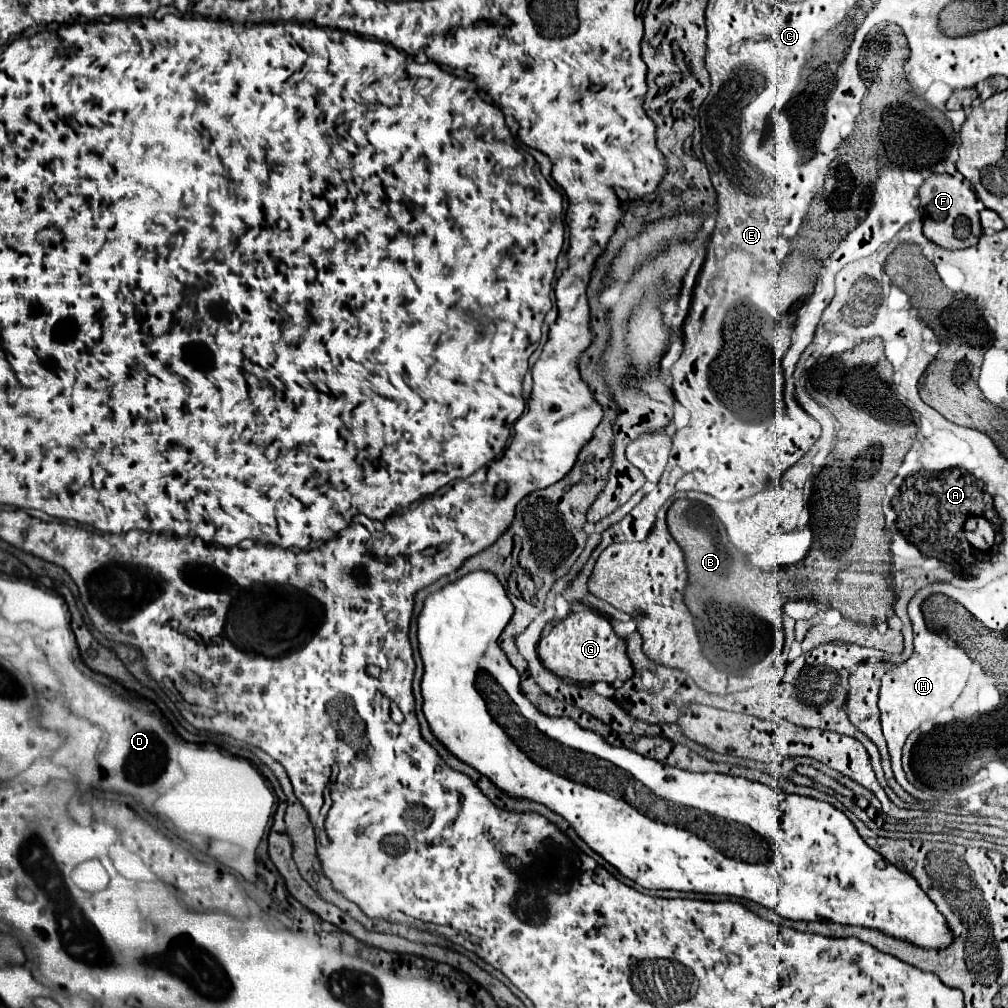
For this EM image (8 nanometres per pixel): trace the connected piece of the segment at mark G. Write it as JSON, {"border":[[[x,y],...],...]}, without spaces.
{"border":[[[591,610],[575,612],[565,620],[557,622],[553,630],[541,638],[537,646],[537,654],[541,664],[551,674],[555,674],[557,678],[567,678],[571,682],[613,684],[615,680],[625,682],[635,674],[631,660],[627,656],[625,640],[613,632],[613,626],[605,616],[599,616]]]}

